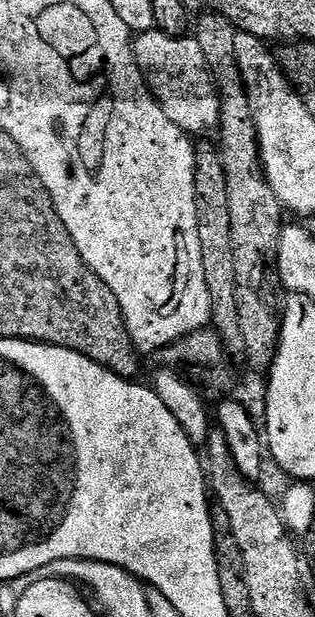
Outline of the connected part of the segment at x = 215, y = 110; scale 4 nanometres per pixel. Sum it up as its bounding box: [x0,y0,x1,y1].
[132,30,221,137]

